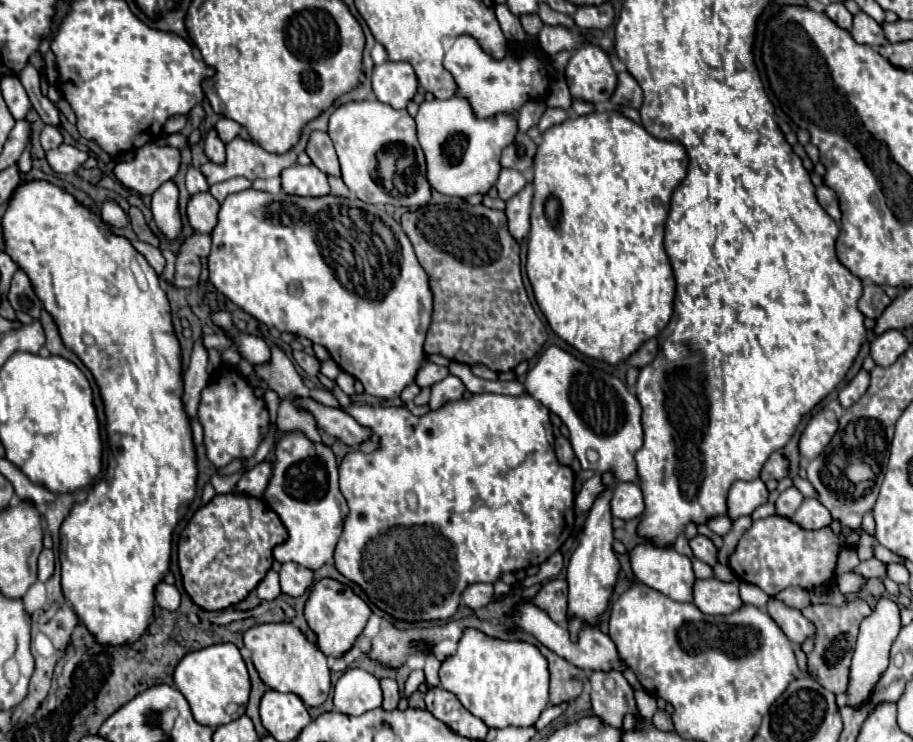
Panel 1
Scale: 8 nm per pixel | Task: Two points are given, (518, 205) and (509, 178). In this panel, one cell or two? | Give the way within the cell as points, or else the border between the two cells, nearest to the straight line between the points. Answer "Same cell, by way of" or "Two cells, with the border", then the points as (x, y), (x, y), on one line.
Two cells, with the border (505, 202), (508, 201), (508, 199), (514, 197), (514, 195), (520, 193), (520, 191), (524, 189), (524, 187), (528, 185), (528, 183), (530, 182)

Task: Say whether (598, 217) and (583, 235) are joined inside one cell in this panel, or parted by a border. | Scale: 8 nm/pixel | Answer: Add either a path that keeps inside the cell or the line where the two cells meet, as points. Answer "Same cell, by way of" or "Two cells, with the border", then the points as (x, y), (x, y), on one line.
Same cell, by way of (593, 227)

